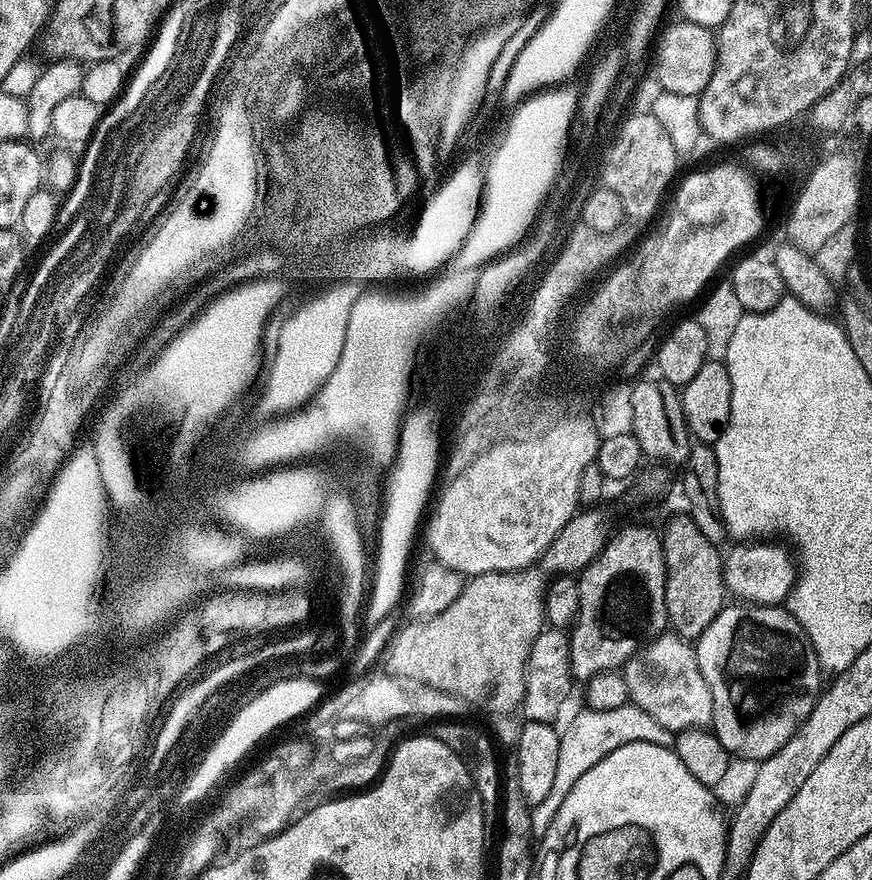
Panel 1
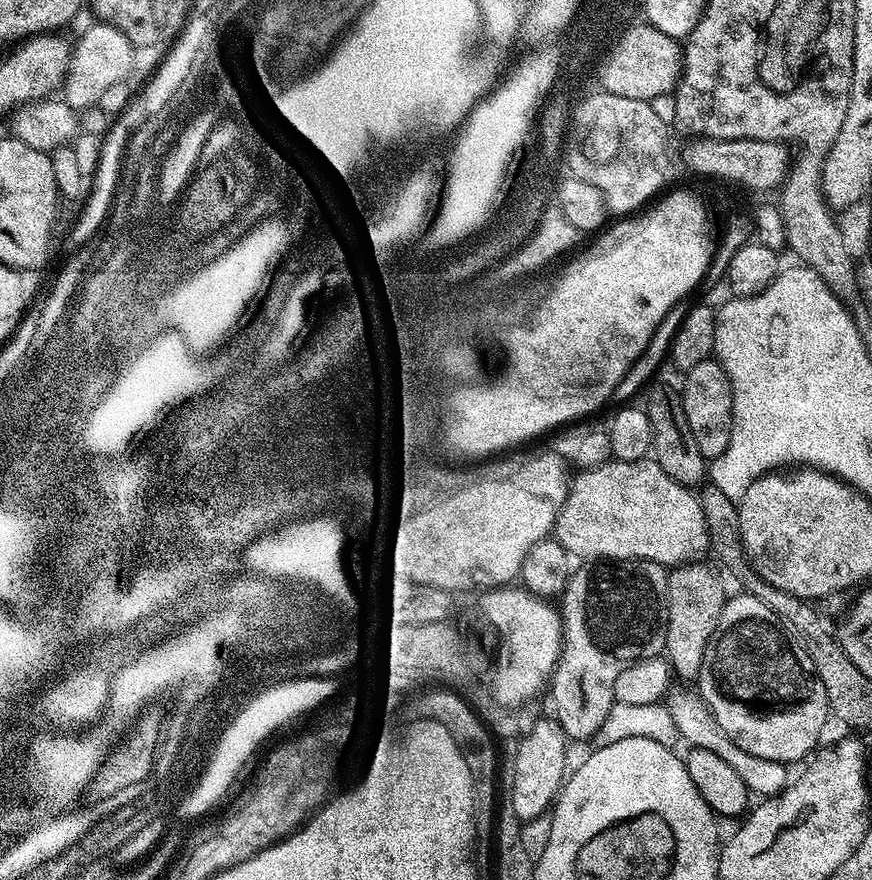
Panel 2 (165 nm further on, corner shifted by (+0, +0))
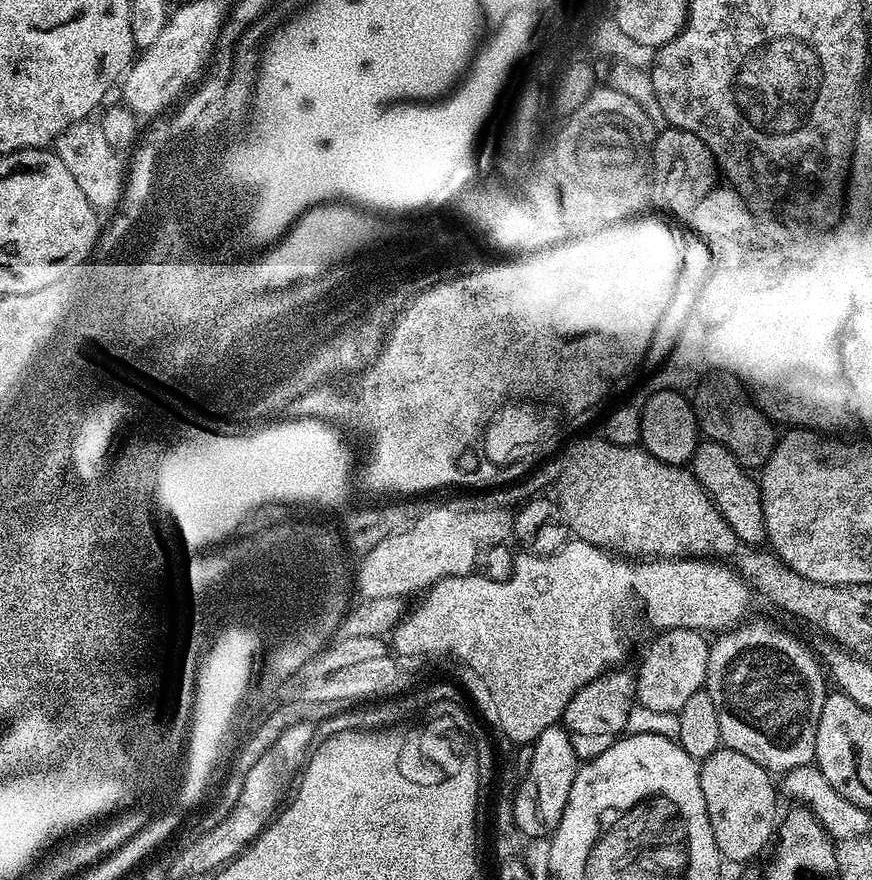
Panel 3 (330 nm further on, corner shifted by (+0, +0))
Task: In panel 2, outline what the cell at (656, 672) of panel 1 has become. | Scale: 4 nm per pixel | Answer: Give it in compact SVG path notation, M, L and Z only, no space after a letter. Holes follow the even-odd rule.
M680 696L676 701L671 701L670 704L674 714L674 722L678 726L681 737L685 741L688 739L689 745L702 750L714 750L714 754L718 754L718 758L726 758L726 763L740 775L742 782L746 782L748 791L753 797L767 798L780 795L790 783L789 765L779 764L770 758L751 756L746 754L746 750L734 746L730 734L726 734L726 730L722 730L722 726L718 726L714 714L709 710L703 699L693 696Z

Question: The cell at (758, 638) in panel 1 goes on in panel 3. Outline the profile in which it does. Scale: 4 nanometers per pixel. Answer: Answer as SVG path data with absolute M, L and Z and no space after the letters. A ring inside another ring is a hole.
M745 622L717 635L708 649L704 688L718 714L723 747L754 758L770 774L783 774L815 761L818 718L826 695L824 684L826 676L821 665L816 665L811 654L794 637L788 637L772 624Z

